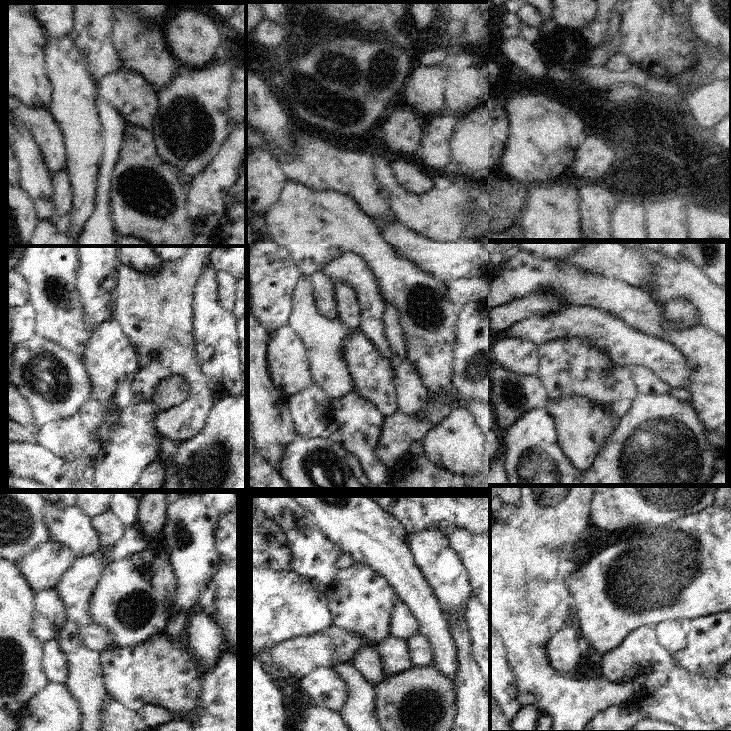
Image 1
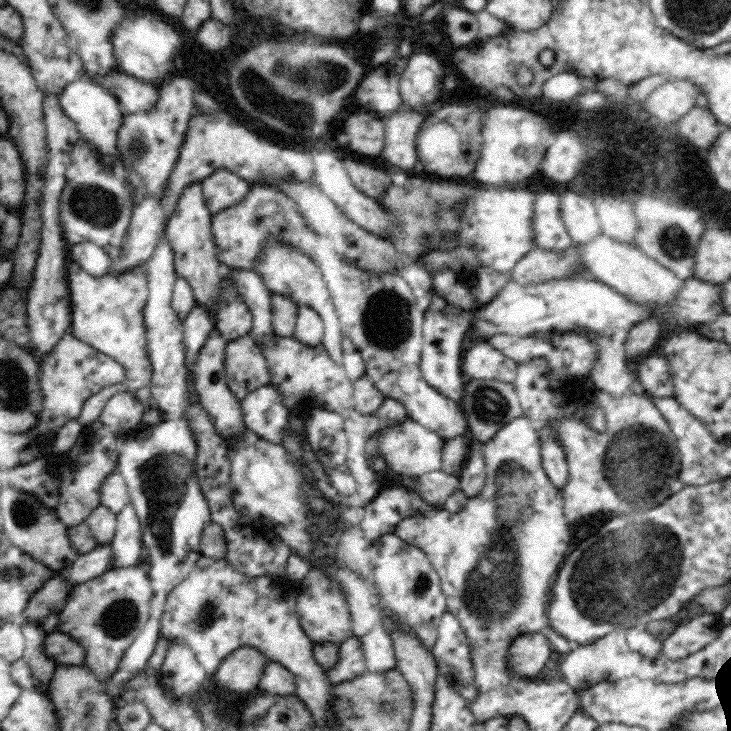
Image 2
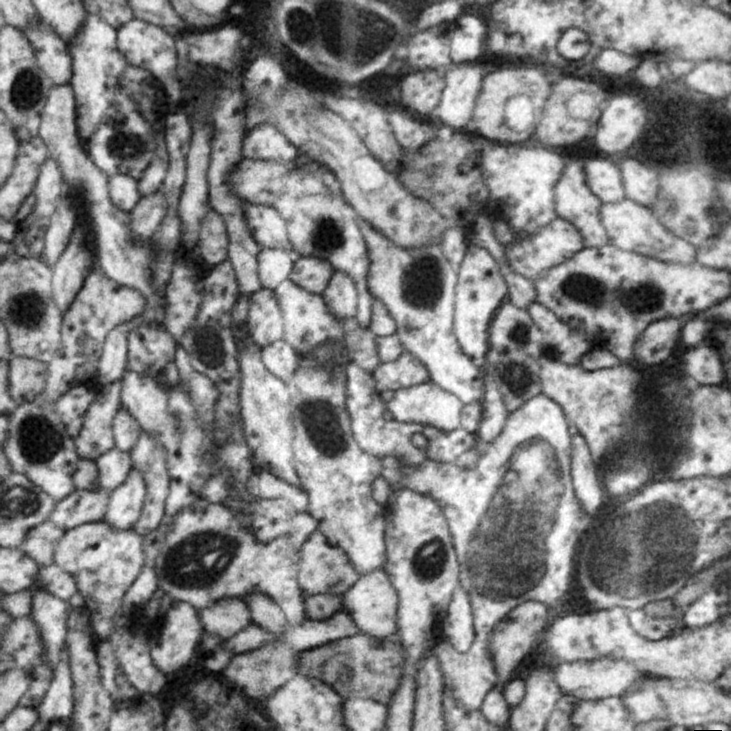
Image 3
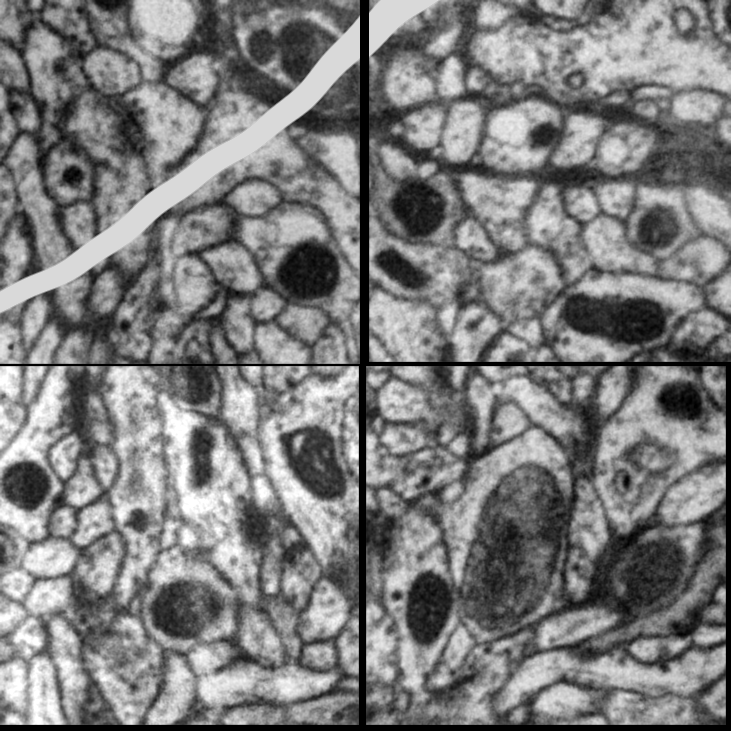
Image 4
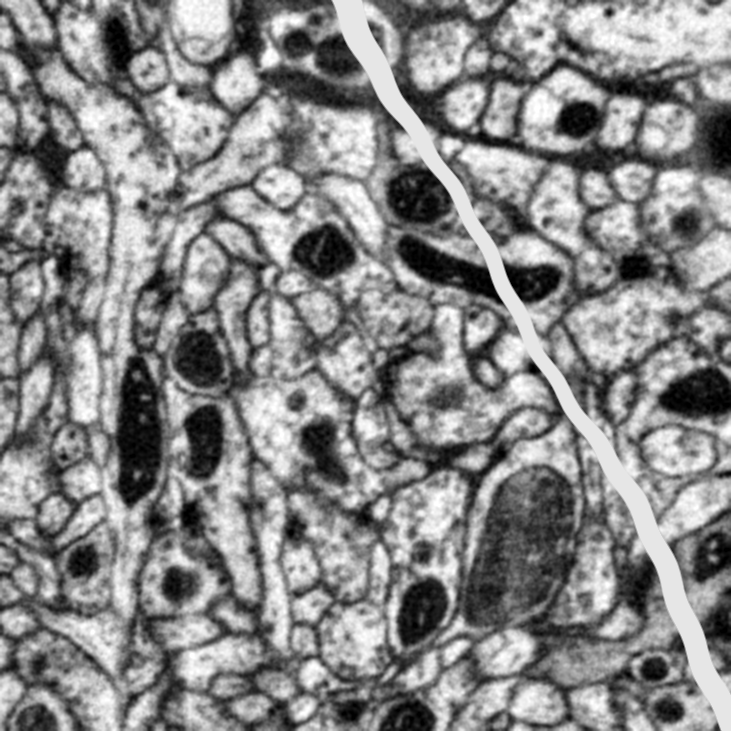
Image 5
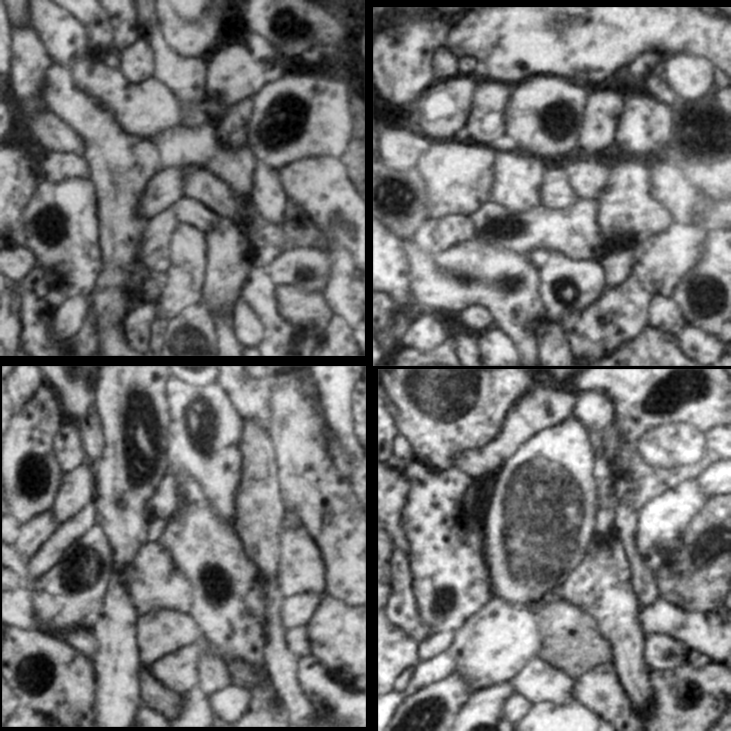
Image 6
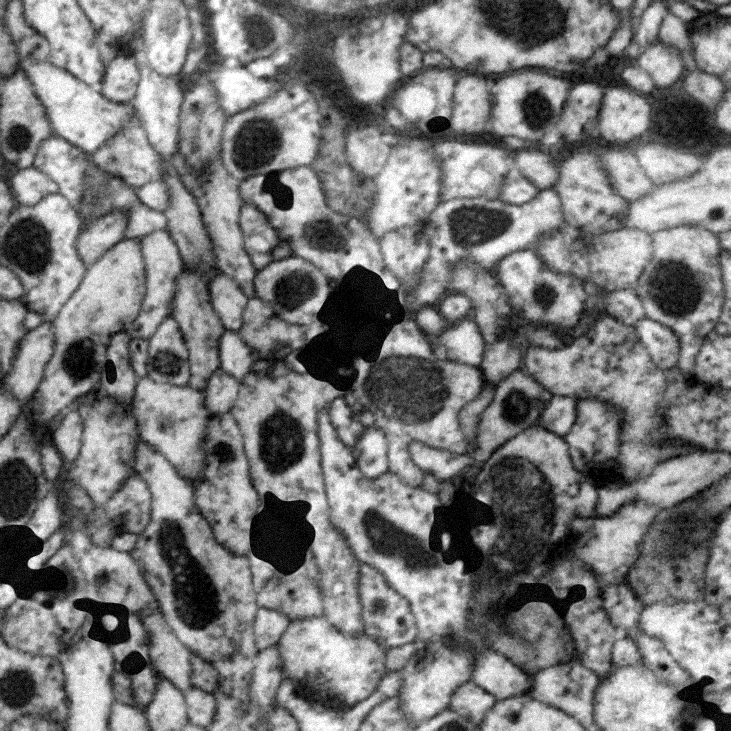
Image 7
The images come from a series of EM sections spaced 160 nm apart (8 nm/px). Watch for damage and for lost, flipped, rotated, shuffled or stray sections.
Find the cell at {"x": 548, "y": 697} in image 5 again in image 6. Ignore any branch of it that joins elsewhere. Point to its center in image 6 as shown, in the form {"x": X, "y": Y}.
{"x": 539, "y": 682}

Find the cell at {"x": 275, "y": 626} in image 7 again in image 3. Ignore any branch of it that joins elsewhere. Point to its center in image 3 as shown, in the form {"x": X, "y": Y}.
{"x": 325, "y": 569}

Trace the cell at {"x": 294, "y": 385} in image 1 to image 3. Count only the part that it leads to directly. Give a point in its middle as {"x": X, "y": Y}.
{"x": 266, "y": 324}

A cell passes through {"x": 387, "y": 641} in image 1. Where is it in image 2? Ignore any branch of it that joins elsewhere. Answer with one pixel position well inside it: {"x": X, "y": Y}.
{"x": 352, "y": 663}

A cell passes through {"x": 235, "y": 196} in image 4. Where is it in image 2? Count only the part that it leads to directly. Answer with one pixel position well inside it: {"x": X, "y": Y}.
{"x": 223, "y": 190}

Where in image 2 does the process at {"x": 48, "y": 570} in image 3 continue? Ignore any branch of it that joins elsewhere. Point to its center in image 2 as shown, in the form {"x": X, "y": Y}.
{"x": 64, "y": 650}

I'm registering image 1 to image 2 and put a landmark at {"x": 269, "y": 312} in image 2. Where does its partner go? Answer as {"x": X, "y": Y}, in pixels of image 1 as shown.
{"x": 304, "y": 300}

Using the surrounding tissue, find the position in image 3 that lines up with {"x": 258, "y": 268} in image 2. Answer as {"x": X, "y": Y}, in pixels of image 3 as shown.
{"x": 300, "y": 219}

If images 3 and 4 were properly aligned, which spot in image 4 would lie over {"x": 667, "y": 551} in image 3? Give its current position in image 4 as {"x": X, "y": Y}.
{"x": 670, "y": 572}

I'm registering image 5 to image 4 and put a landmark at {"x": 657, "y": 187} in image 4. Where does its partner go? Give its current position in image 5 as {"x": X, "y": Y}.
{"x": 694, "y": 182}

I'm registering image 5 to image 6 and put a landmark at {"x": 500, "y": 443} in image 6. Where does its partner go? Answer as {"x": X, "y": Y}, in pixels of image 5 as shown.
{"x": 493, "y": 447}

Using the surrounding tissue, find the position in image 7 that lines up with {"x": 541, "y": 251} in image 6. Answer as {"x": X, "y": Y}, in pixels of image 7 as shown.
{"x": 517, "y": 249}

